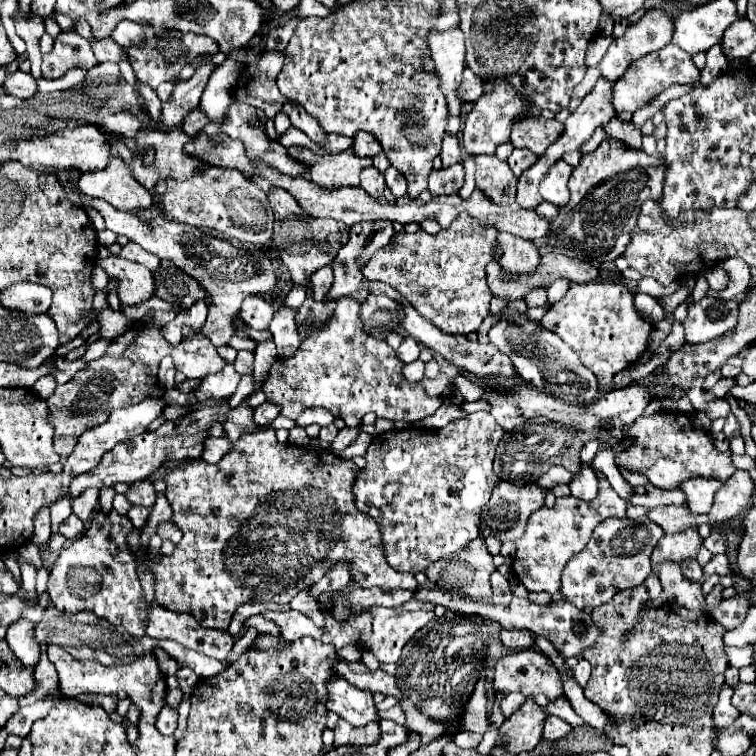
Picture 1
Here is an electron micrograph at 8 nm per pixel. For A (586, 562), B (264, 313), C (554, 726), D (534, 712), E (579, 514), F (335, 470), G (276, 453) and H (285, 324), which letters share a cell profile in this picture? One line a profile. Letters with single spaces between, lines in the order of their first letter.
A
B
C
D
E
F G
H

